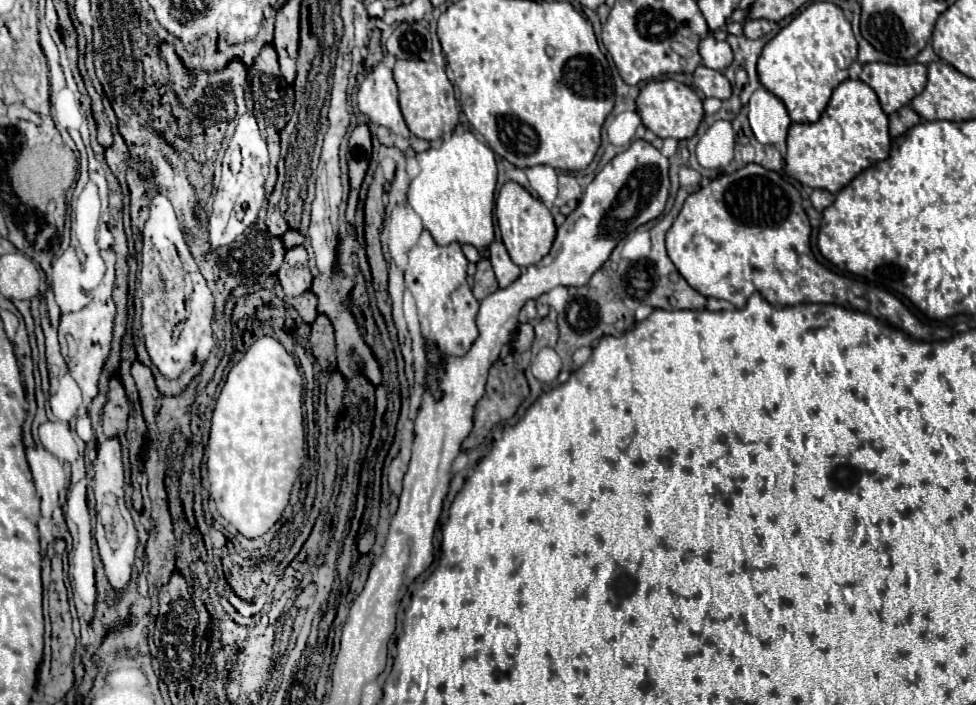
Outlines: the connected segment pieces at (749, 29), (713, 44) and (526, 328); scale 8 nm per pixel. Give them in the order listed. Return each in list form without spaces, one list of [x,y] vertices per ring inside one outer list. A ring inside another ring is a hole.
[[[750,20],[750,22],[744,22],[744,36],[750,38],[750,40],[762,38],[768,32],[770,32],[768,20]]]
[[[706,36],[704,40],[700,40],[698,52],[704,60],[704,66],[712,70],[724,70],[732,62],[732,50],[728,42],[720,42],[714,36]]]
[[[520,324],[518,332],[516,332],[516,338],[514,338],[514,350],[516,352],[526,352],[530,348],[532,340],[534,340],[534,328],[530,324]]]

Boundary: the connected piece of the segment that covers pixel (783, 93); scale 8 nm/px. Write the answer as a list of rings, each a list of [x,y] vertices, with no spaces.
[[[812,2],[764,46],[758,76],[764,88],[784,102],[792,122],[816,122],[834,88],[848,78],[848,68],[856,56],[858,42],[842,8],[832,2]]]

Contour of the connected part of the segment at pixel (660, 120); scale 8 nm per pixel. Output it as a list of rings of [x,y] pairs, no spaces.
[[[670,78],[646,82],[636,98],[636,108],[646,128],[650,128],[660,138],[676,138],[676,140],[692,138],[704,116],[702,98],[686,84],[670,80]]]

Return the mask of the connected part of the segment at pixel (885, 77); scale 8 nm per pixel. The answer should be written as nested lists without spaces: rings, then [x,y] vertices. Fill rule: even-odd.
[[[872,62],[862,66],[860,80],[866,82],[878,96],[884,114],[892,114],[906,106],[926,86],[926,66]]]

